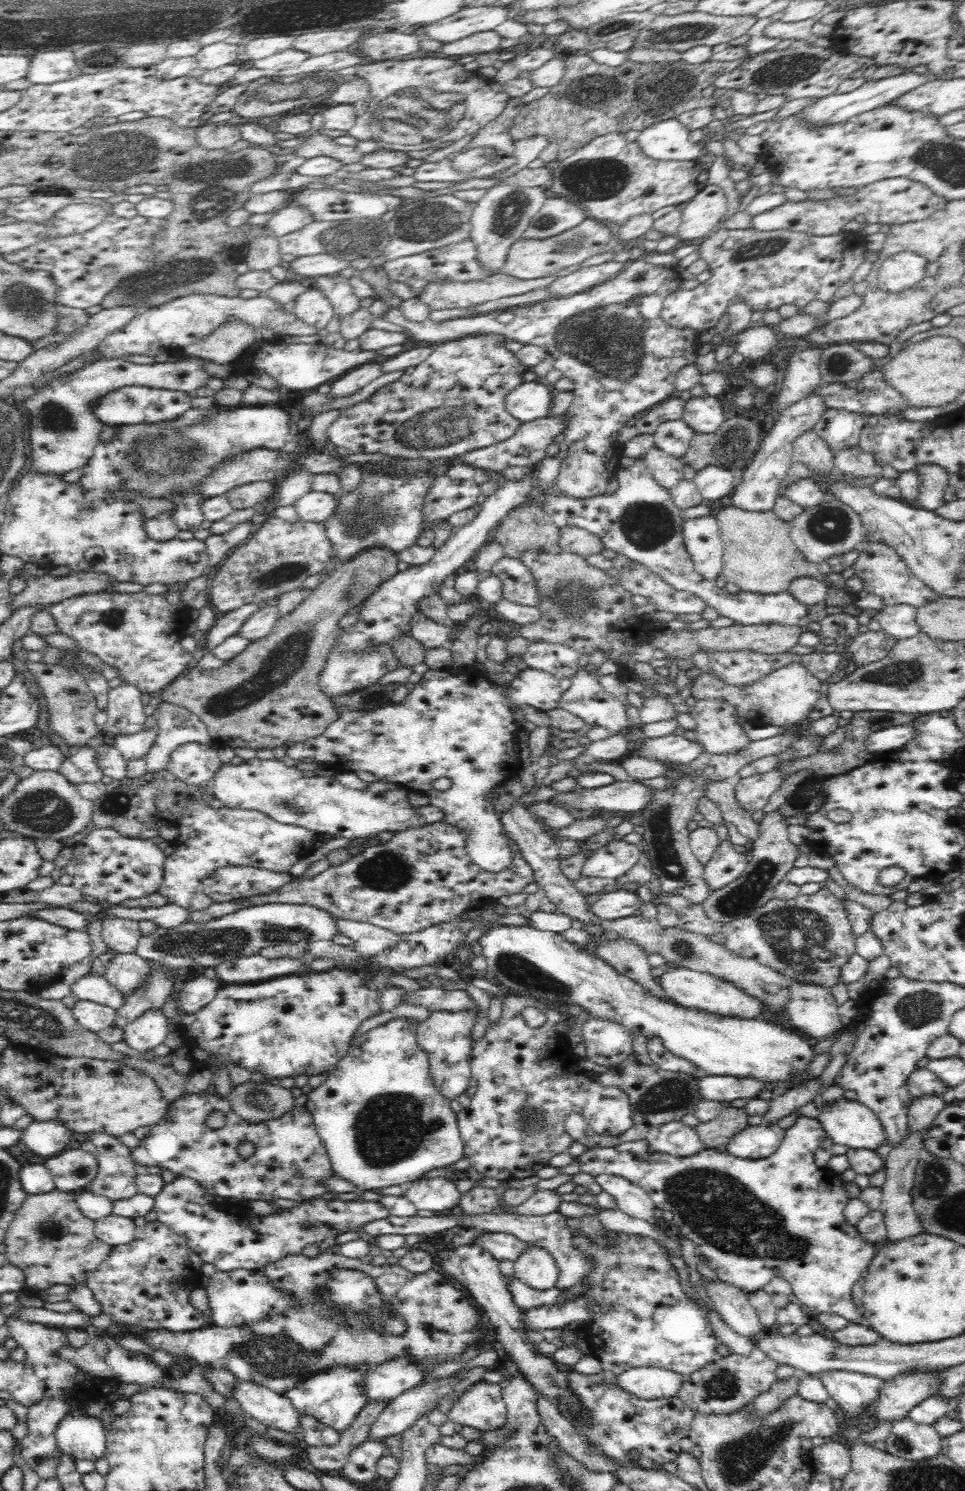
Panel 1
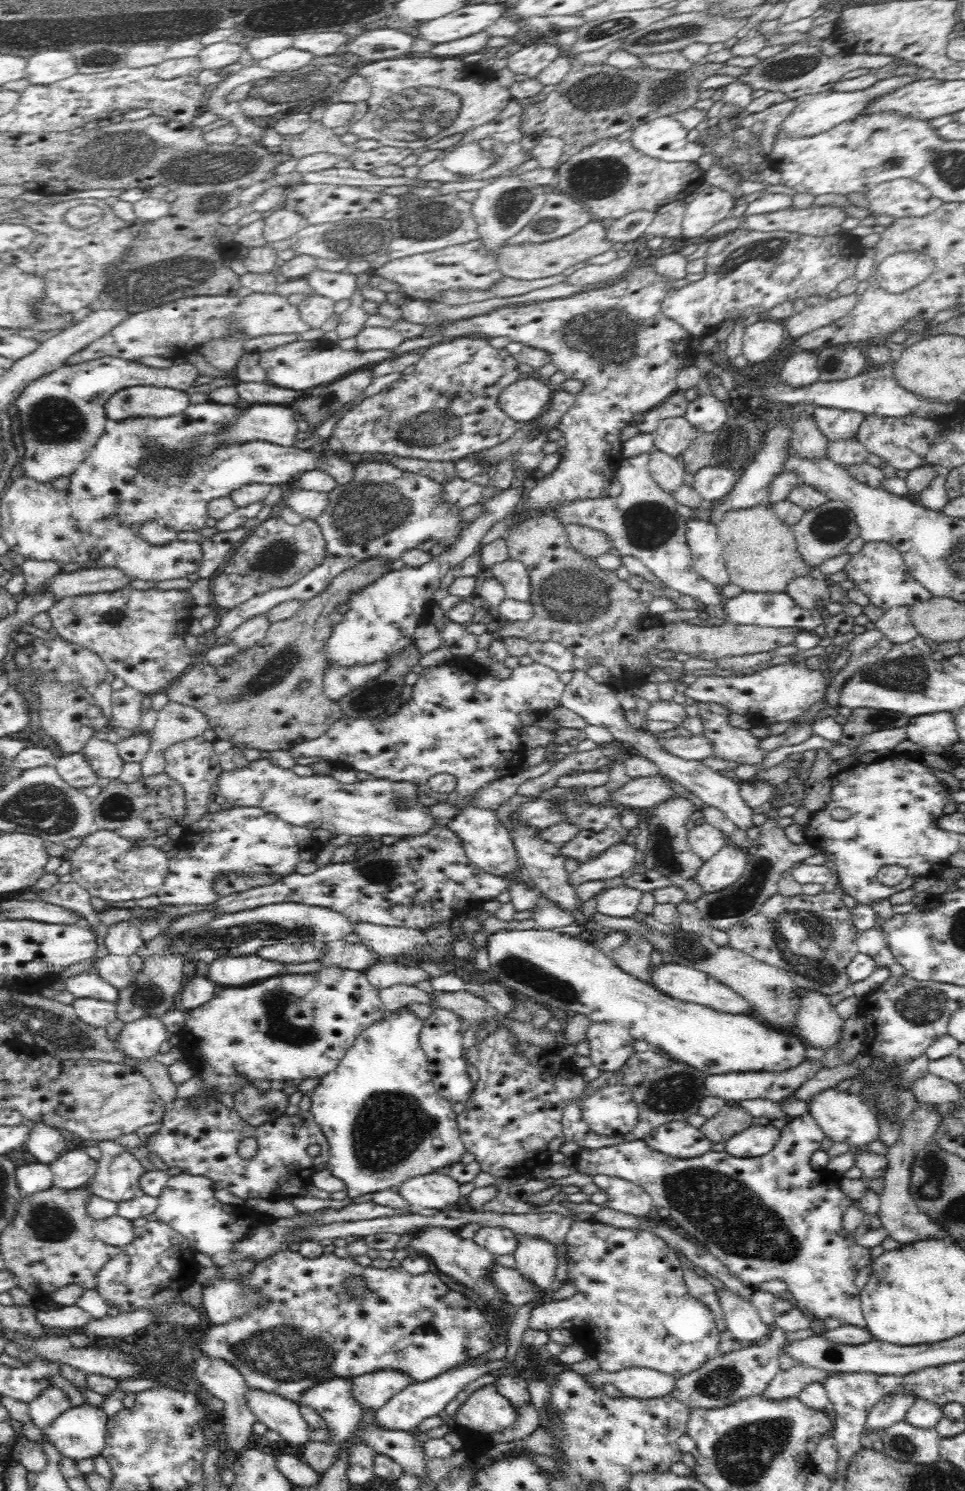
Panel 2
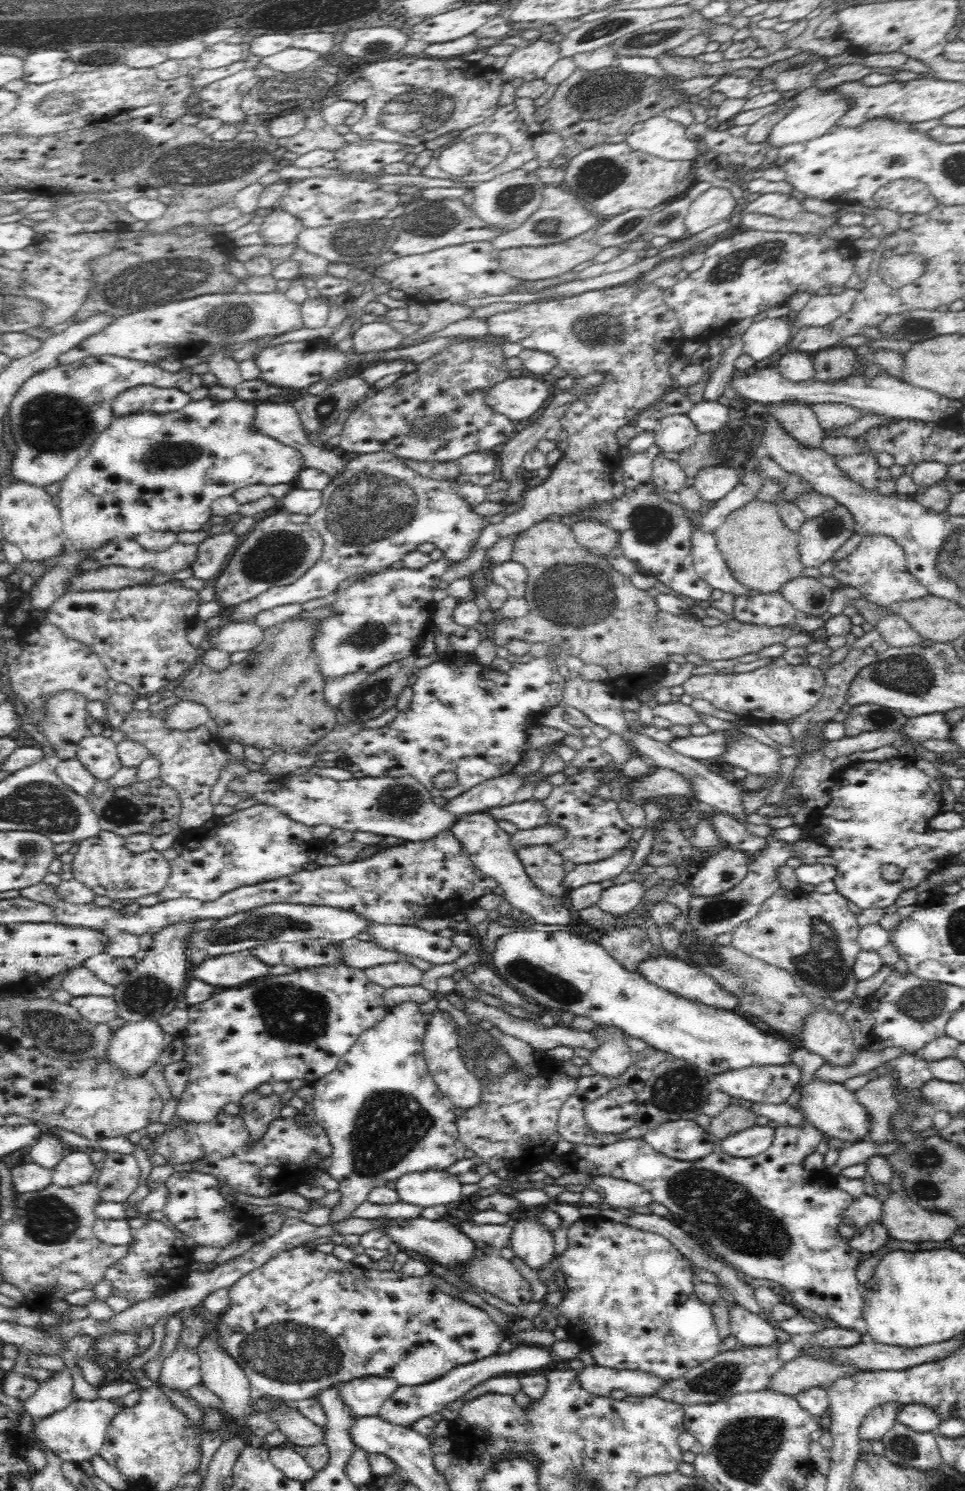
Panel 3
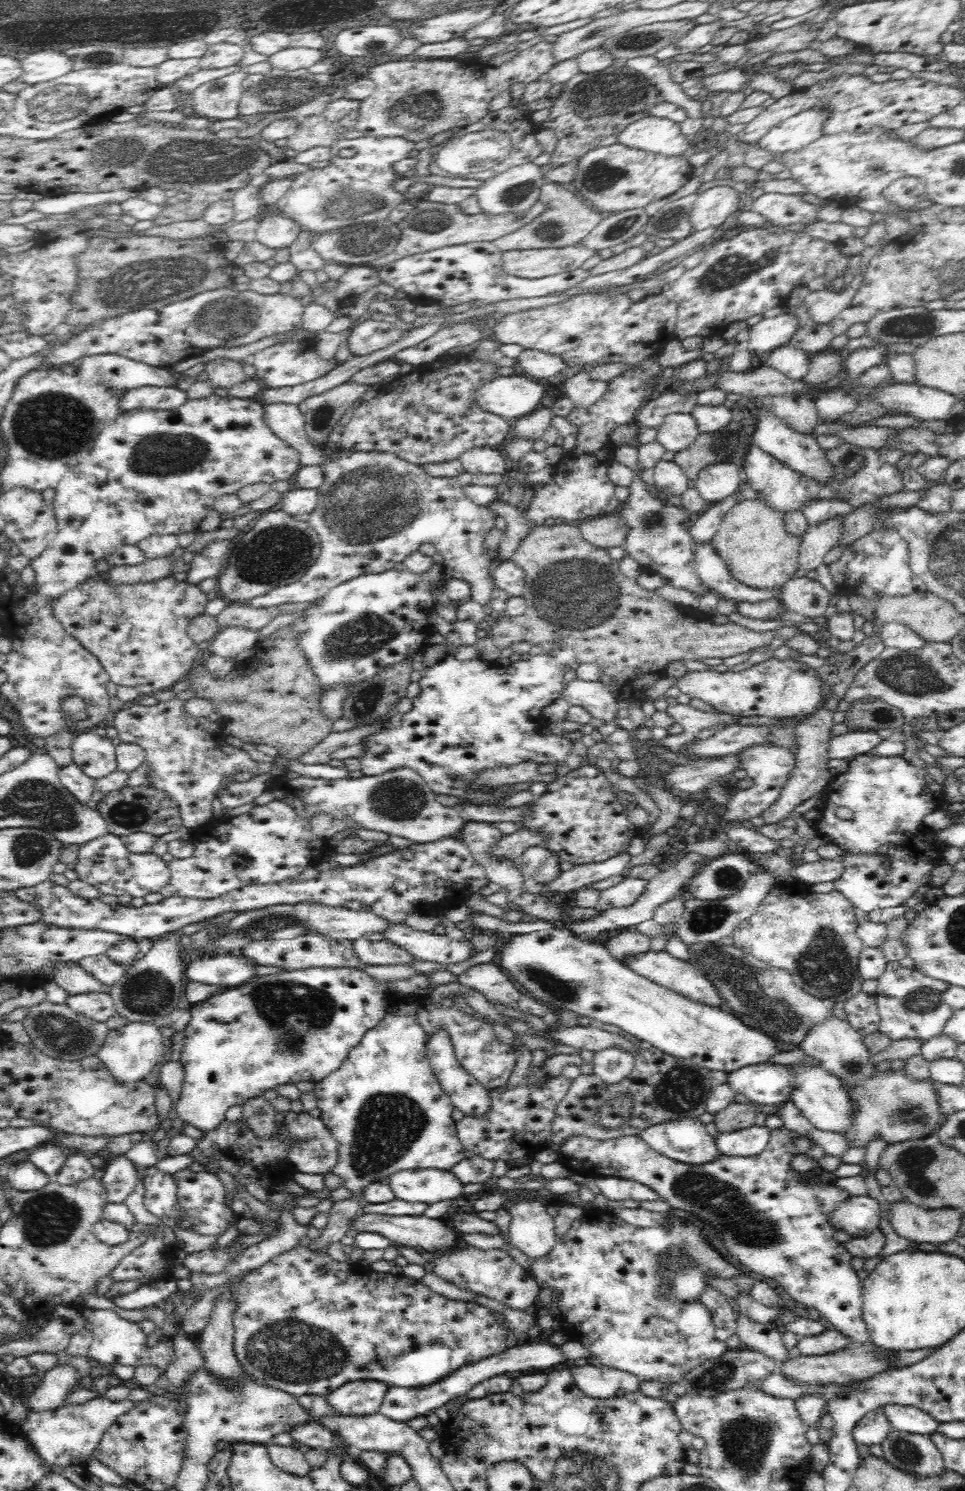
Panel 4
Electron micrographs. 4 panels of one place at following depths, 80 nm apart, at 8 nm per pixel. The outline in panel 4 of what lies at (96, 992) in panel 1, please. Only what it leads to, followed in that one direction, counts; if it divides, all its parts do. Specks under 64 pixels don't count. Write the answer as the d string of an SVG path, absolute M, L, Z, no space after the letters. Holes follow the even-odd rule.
M79 963L56 965L52 978L70 996L88 994L88 992L104 992L110 994L111 988L88 974Z

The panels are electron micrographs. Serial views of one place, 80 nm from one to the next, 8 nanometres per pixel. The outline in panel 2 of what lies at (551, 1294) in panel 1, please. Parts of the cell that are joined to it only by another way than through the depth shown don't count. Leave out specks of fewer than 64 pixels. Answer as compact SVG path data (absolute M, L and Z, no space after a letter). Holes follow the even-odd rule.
M496 1265L491 1283L512 1306L544 1303L546 1292L536 1289L530 1281L524 1279L516 1270Z

